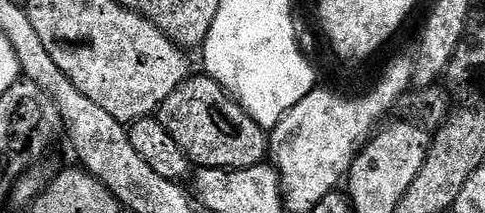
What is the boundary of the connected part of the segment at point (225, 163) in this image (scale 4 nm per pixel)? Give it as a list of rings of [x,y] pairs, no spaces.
[[[207,76],[200,77],[193,79],[191,86],[180,84],[174,87],[162,99],[157,110],[160,124],[175,142],[176,149],[184,154],[188,163],[196,167],[232,171],[254,165],[257,162],[255,149],[259,146],[254,128],[247,122],[235,123],[233,119],[226,118],[215,103],[221,95],[215,82]]]

